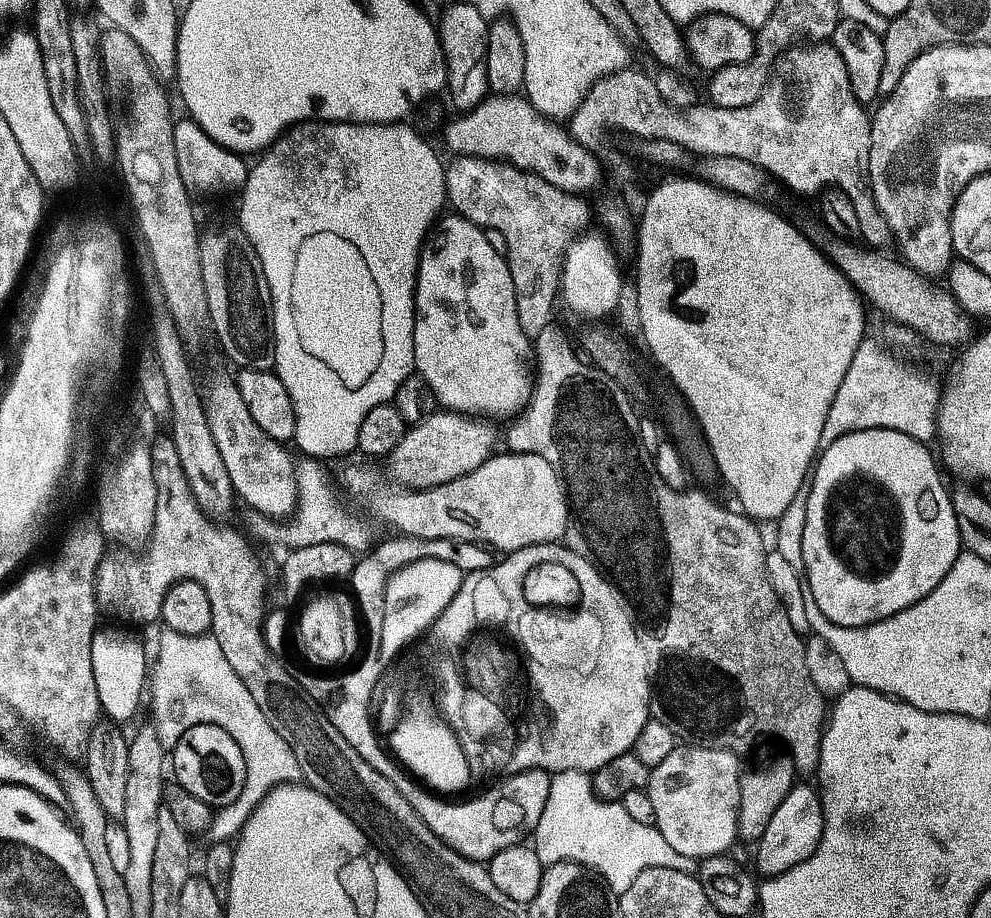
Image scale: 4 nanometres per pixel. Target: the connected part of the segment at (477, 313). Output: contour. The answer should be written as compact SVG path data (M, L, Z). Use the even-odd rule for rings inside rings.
M459 214L445 215L443 219L437 223L434 231L431 233L430 239L424 245L424 251L420 253L420 273L416 279L416 329L414 330L414 358L416 359L415 371L430 386L430 390L435 394L437 401L447 411L458 412L461 414L471 414L476 418L492 418L488 416L512 416L515 412L523 413L526 405L533 398L528 394L528 383L534 380L534 372L528 367L532 364L532 353L534 352L533 341L524 344L528 335L522 330L522 326L518 322L518 306L512 308L512 302L516 299L516 291L514 290L514 278L512 271L508 269L508 261L505 253L500 252L494 245L488 241L489 233L478 225L472 224ZM486 288L496 288L496 292L492 292L492 300L484 300L484 304L480 304L480 293Z

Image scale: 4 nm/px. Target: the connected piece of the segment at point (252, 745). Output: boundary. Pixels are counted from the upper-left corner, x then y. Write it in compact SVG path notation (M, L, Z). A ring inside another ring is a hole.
M161 631L157 638L156 652L154 648L153 669L159 674L153 675L150 680L150 704L160 704L164 712L168 712L168 704L176 700L176 708L184 708L188 700L192 702L191 708L184 708L184 720L194 724L216 724L242 746L242 752L250 755L254 763L254 770L258 773L272 772L272 782L268 783L265 791L272 793L275 788L284 784L294 784L301 779L302 760L295 756L291 749L278 734L272 724L273 717L262 710L256 701L256 696L246 690L242 678L234 674L230 662L226 662L226 654L222 654L222 646L211 634L206 636L183 636L177 632ZM172 676L172 680L168 680ZM168 684L176 684L176 692L168 692ZM152 691L154 693L152 693Z

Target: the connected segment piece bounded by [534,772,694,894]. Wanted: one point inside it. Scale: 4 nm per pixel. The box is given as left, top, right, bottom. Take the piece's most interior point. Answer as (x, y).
(578, 827)

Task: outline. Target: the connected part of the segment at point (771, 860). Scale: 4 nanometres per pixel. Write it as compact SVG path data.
M793 788L786 802L778 806L777 814L771 819L770 826L767 826L756 848L755 871L760 871L761 877L771 878L786 874L794 870L794 866L806 863L818 850L824 830L824 810L819 791L812 788Z

